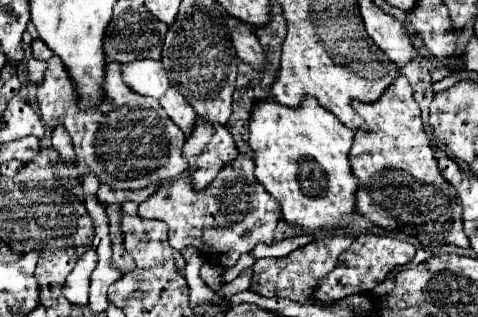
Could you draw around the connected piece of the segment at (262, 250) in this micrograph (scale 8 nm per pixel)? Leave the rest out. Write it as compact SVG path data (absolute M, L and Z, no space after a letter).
M314 235L288 237L288 239L284 239L284 241L272 243L272 245L264 245L264 243L260 243L260 245L256 245L256 247L250 251L250 255L256 257L256 259L260 259L260 257L284 257L284 255L292 253L294 249L304 247L304 245L310 243L310 241L314 241Z

